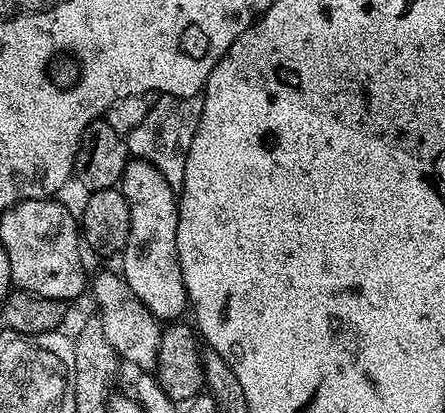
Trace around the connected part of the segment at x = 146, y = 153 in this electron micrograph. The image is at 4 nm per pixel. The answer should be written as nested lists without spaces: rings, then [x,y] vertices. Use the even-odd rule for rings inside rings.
[[[201,95],[195,97],[158,96],[150,104],[143,123],[139,123],[139,127],[135,127],[135,131],[131,131],[125,137],[125,146],[130,154],[136,160],[151,163],[151,167],[155,167],[155,171],[159,171],[159,175],[163,175],[163,179],[175,191],[180,190],[183,183],[187,151],[191,151],[191,139],[195,139],[195,131],[203,115],[204,102],[205,98]]]

